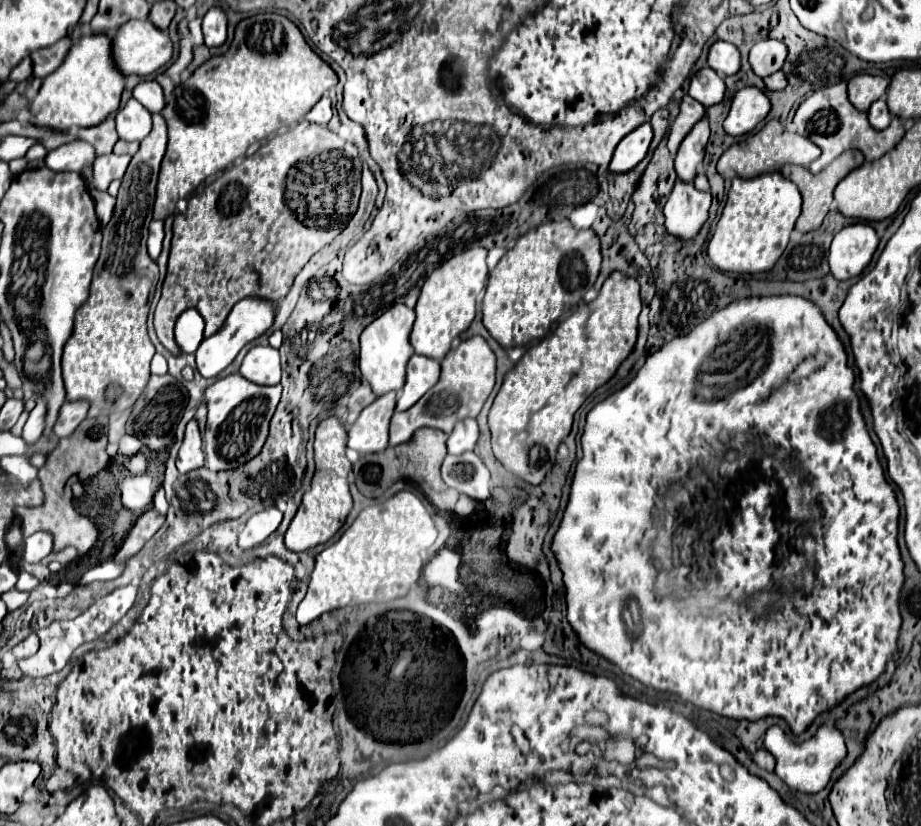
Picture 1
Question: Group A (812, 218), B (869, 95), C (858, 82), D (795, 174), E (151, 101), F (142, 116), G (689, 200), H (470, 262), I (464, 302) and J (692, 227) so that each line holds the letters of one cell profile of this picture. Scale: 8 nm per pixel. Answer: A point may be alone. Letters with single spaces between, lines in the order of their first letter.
A D
B C
E
F
G J
H I

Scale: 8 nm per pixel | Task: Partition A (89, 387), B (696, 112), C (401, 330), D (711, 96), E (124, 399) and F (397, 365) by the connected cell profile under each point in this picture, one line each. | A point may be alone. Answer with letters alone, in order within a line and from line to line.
A E
B
C F
D

